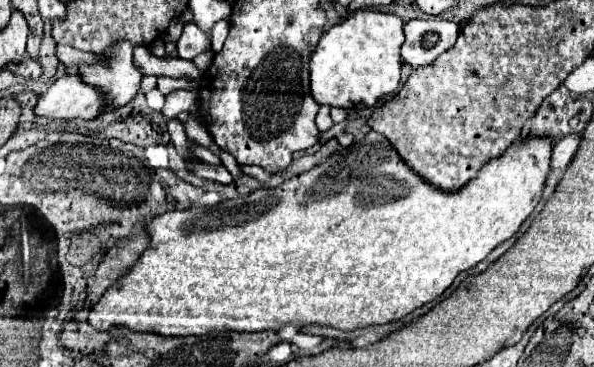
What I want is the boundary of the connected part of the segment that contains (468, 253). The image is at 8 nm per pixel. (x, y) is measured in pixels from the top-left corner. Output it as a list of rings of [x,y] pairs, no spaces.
[[[369,131],[363,139],[347,147],[347,151],[345,149],[337,151],[321,165],[313,167],[307,173],[291,177],[289,181],[285,181],[283,185],[275,189],[259,189],[245,197],[223,199],[221,203],[213,207],[169,211],[149,221],[145,225],[145,231],[151,239],[149,247],[141,253],[135,265],[101,295],[97,305],[93,305],[93,309],[89,311],[87,323],[99,331],[107,331],[111,327],[125,327],[129,331],[157,333],[161,337],[187,337],[187,335],[207,335],[207,333],[221,333],[221,331],[237,331],[237,333],[255,333],[255,331],[269,331],[269,329],[275,331],[291,323],[293,325],[327,325],[341,331],[355,331],[359,327],[387,325],[387,323],[399,321],[411,311],[419,309],[421,305],[437,299],[455,281],[459,273],[475,267],[499,243],[507,241],[519,231],[521,223],[533,213],[545,189],[551,151],[553,151],[553,145],[547,137],[543,139],[535,137],[527,141],[523,139],[511,145],[501,157],[497,157],[497,161],[485,165],[485,169],[481,169],[477,179],[469,181],[465,189],[459,189],[457,193],[439,193],[439,189],[433,189],[433,185],[421,181],[421,177],[415,177],[415,173],[397,157],[397,151],[389,145],[385,137],[381,137],[375,131]]]

